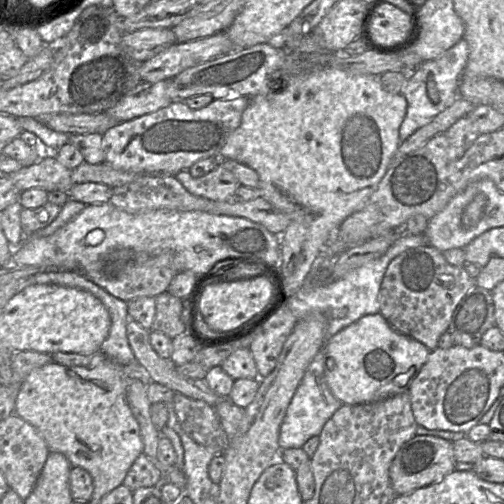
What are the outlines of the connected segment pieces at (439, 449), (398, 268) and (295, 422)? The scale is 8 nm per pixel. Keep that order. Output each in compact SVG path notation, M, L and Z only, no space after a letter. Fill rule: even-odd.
M415 435L395 455L389 477L396 495L406 495L440 481L455 470L453 442L431 435Z
M419 246L406 250L389 263L379 290L379 313L397 332L423 343L432 351L438 348L439 337L448 330L457 304L475 286L476 280L468 275L464 266L449 264L435 247Z
M322 348L309 364L285 414L280 427L281 450L302 448L313 436L319 436L325 423L343 404L331 393L324 374L325 358Z

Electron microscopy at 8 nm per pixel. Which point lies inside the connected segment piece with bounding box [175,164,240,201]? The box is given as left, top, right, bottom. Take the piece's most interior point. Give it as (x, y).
(220, 184)

